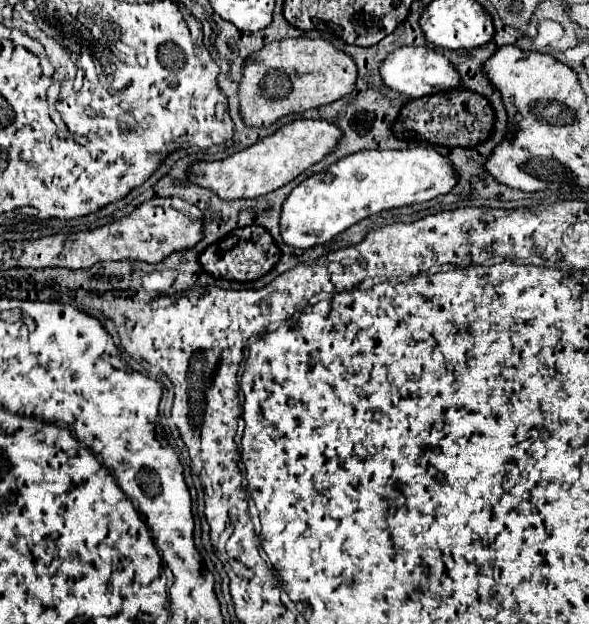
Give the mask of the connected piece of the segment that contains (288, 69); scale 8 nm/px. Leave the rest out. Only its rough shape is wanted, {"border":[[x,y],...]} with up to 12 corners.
{"border":[[322,38],[270,42],[238,88],[248,126],[348,96],[358,68]]}

